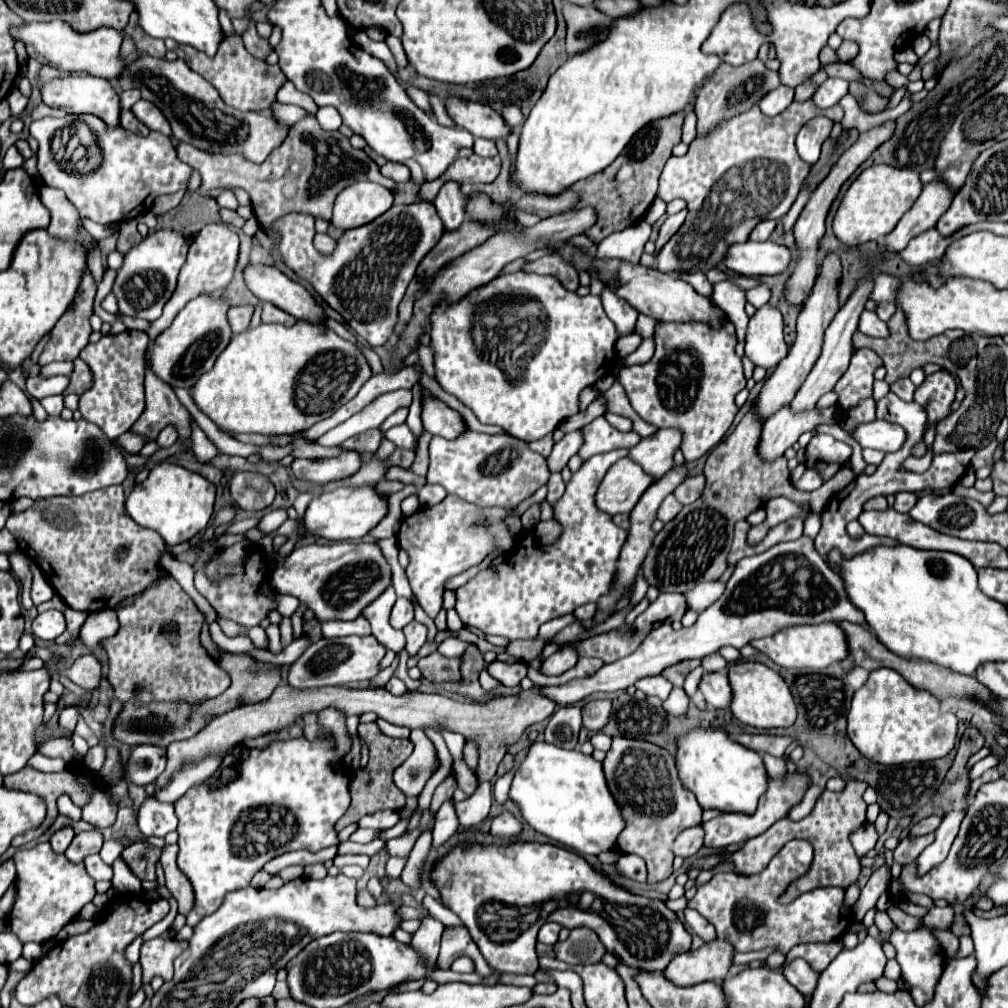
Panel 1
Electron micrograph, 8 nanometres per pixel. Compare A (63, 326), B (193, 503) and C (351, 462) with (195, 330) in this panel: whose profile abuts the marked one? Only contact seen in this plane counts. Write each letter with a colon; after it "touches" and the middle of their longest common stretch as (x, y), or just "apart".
A: apart
B: apart
C: apart

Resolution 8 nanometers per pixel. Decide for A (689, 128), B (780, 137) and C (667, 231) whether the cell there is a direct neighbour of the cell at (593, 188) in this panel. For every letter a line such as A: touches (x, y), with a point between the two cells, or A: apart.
A: touches (681, 126)
B: touches (660, 174)
C: apart

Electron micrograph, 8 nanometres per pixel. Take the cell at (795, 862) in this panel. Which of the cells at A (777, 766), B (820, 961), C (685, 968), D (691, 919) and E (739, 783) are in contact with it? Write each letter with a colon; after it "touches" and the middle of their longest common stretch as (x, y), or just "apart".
A: apart
B: touches (812, 942)
C: touches (728, 943)
D: touches (705, 918)
E: apart

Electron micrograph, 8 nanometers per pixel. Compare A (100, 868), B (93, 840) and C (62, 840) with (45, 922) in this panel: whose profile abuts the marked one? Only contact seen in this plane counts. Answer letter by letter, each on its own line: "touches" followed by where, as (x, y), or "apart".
A: touches (87, 872)
B: touches (70, 860)
C: touches (53, 849)

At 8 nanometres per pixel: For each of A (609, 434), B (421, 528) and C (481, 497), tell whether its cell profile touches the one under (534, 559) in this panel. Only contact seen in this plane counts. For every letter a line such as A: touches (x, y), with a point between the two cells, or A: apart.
A: touches (604, 452)
B: touches (513, 544)
C: apart

